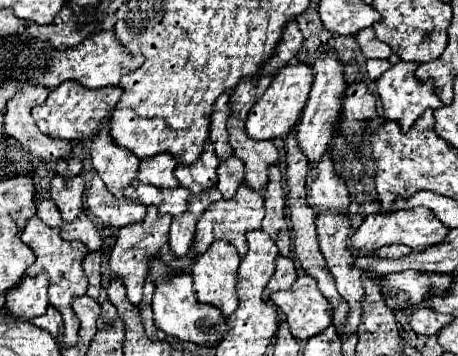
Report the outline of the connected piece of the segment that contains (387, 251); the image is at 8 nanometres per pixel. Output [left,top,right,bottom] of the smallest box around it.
[378,244,412,258]

